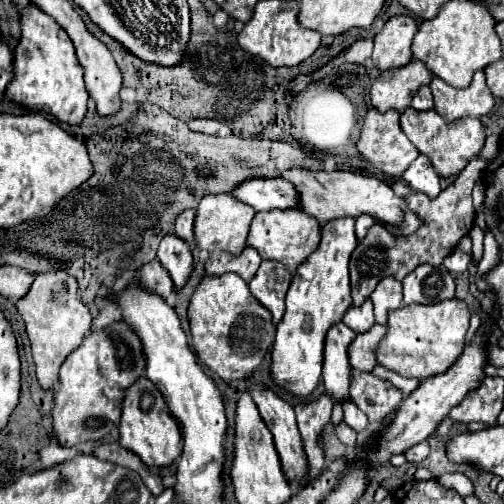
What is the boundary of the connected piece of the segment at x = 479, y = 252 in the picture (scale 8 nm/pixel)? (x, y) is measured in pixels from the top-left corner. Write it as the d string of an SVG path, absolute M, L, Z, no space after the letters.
M474 225L469 235L472 239L473 258L479 262L483 255L484 233L477 225Z

